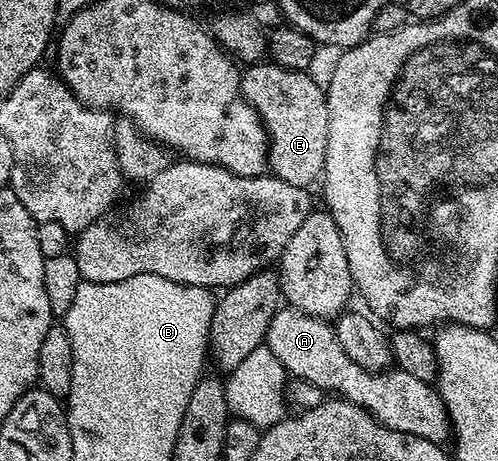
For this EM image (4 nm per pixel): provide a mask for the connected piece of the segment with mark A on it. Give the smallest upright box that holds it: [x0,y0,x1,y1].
[265,307,452,443]

